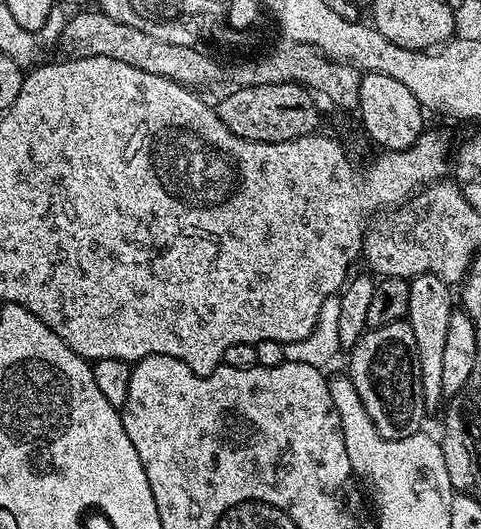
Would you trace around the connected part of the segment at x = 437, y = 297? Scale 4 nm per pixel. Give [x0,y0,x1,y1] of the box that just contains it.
[407,274,455,412]

